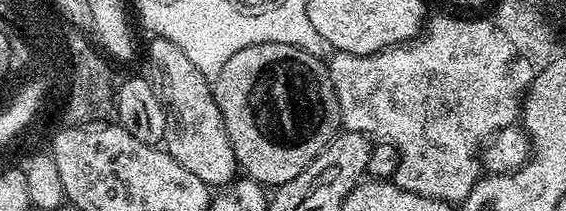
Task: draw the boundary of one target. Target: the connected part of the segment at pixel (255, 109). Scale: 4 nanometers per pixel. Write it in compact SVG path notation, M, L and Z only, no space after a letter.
M282 42L246 46L246 50L238 50L238 54L222 66L211 86L239 171L269 189L275 190L298 177L341 131L340 107L327 63L298 46L286 46Z

